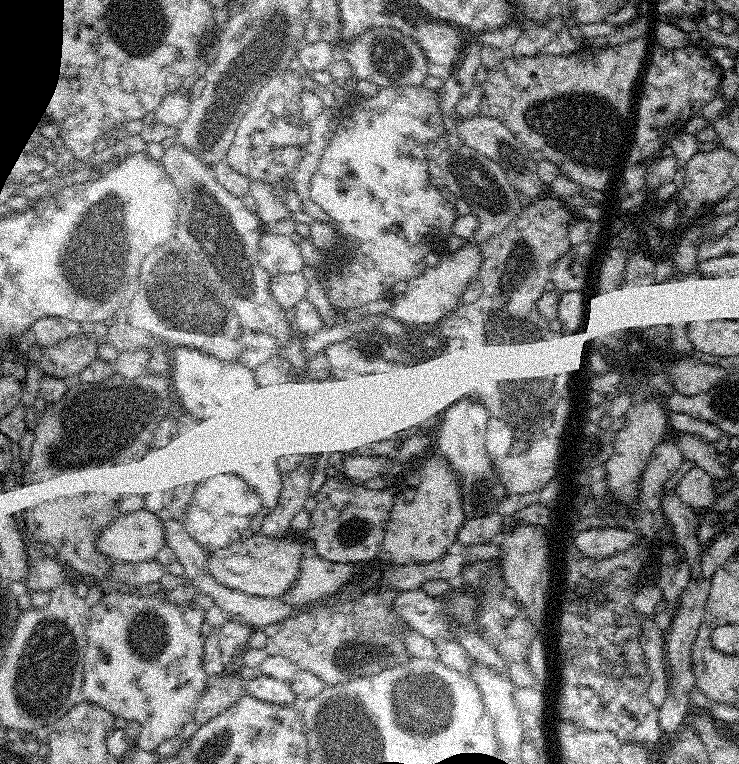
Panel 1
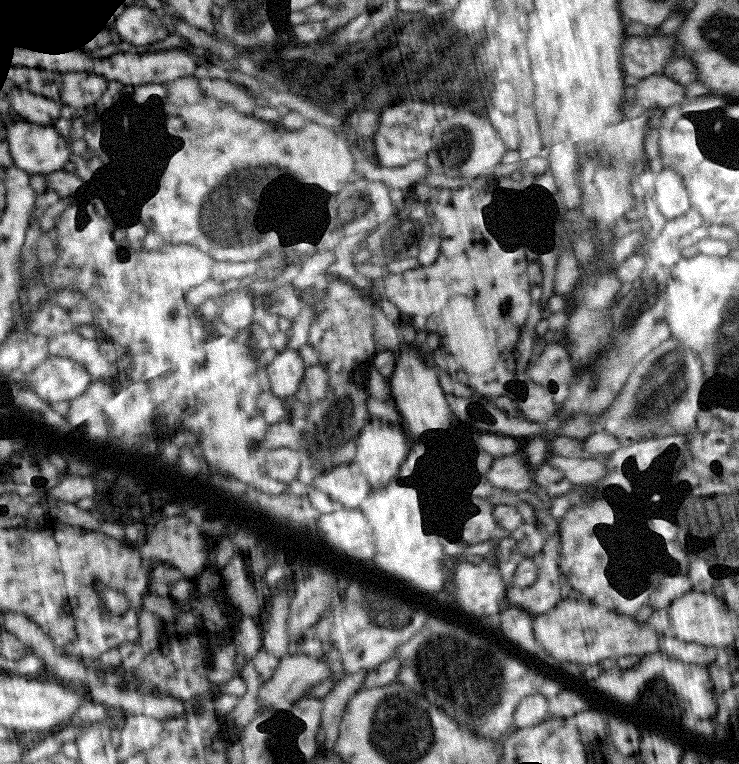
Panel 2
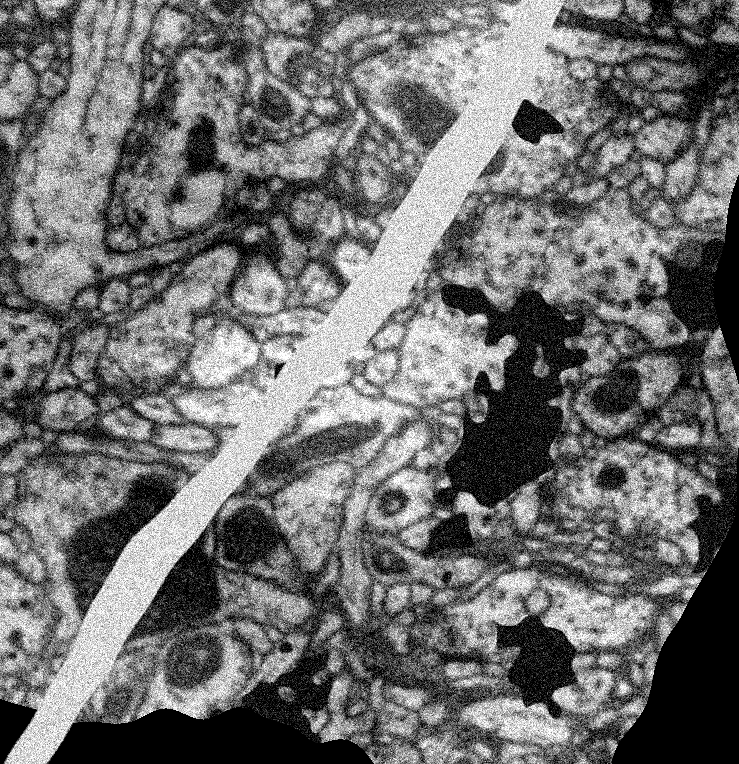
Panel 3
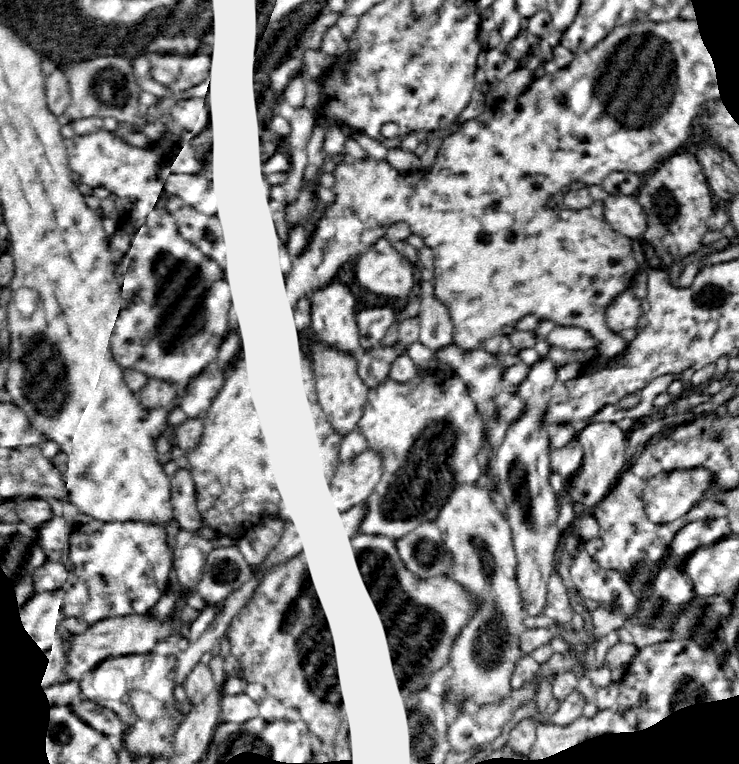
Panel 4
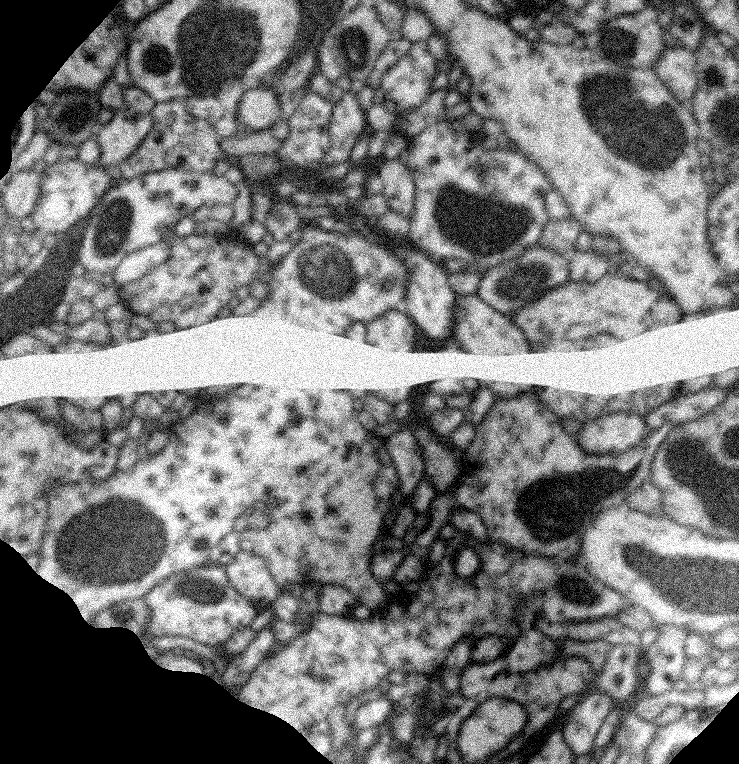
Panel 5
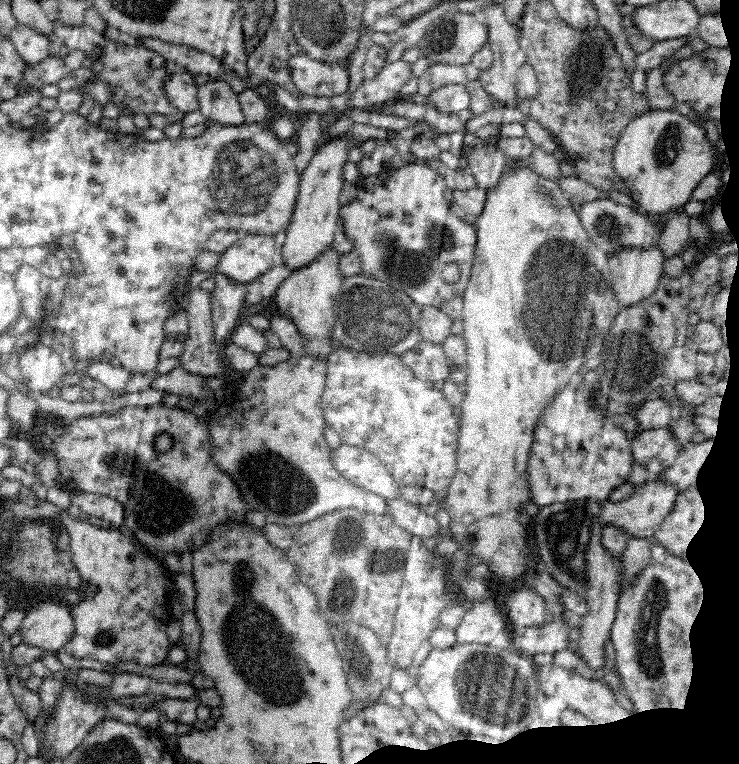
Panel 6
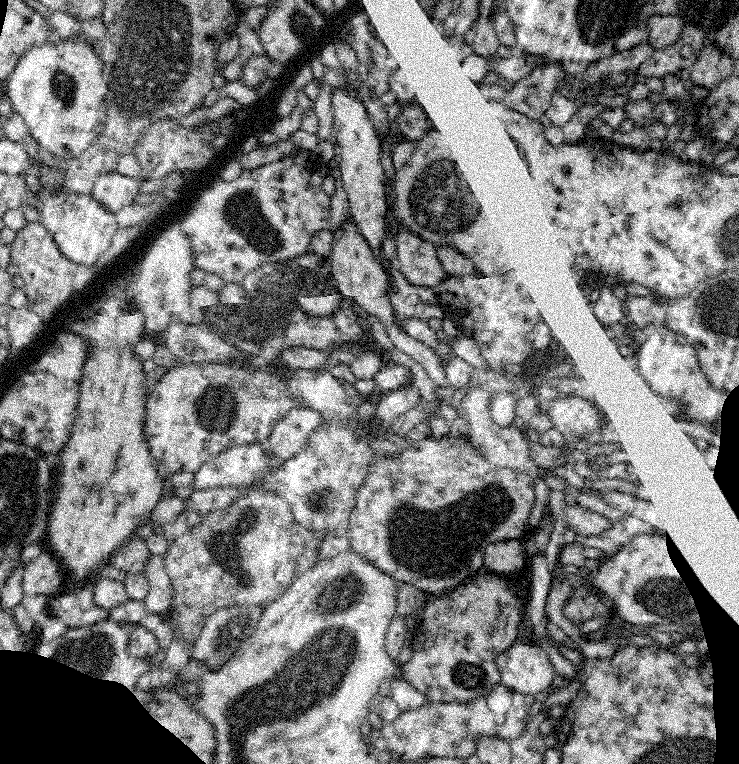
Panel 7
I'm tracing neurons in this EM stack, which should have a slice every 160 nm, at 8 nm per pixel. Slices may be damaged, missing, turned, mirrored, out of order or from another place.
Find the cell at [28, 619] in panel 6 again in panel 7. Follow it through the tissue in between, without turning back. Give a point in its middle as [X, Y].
[526, 669]

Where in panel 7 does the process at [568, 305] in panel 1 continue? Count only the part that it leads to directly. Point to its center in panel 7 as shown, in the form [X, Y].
[416, 261]

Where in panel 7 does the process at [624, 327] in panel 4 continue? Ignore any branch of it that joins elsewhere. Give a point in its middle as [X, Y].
[574, 419]

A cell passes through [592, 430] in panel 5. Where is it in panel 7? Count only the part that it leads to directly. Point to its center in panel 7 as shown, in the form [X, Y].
[244, 464]

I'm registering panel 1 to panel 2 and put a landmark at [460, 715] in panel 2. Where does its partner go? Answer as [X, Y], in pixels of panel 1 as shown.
[365, 693]

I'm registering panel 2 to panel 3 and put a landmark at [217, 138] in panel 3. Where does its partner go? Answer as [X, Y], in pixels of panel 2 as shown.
[462, 275]

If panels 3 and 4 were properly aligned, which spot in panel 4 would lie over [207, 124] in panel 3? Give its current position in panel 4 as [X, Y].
[162, 252]

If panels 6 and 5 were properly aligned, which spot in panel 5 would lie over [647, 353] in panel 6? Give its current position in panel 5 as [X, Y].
[730, 91]

